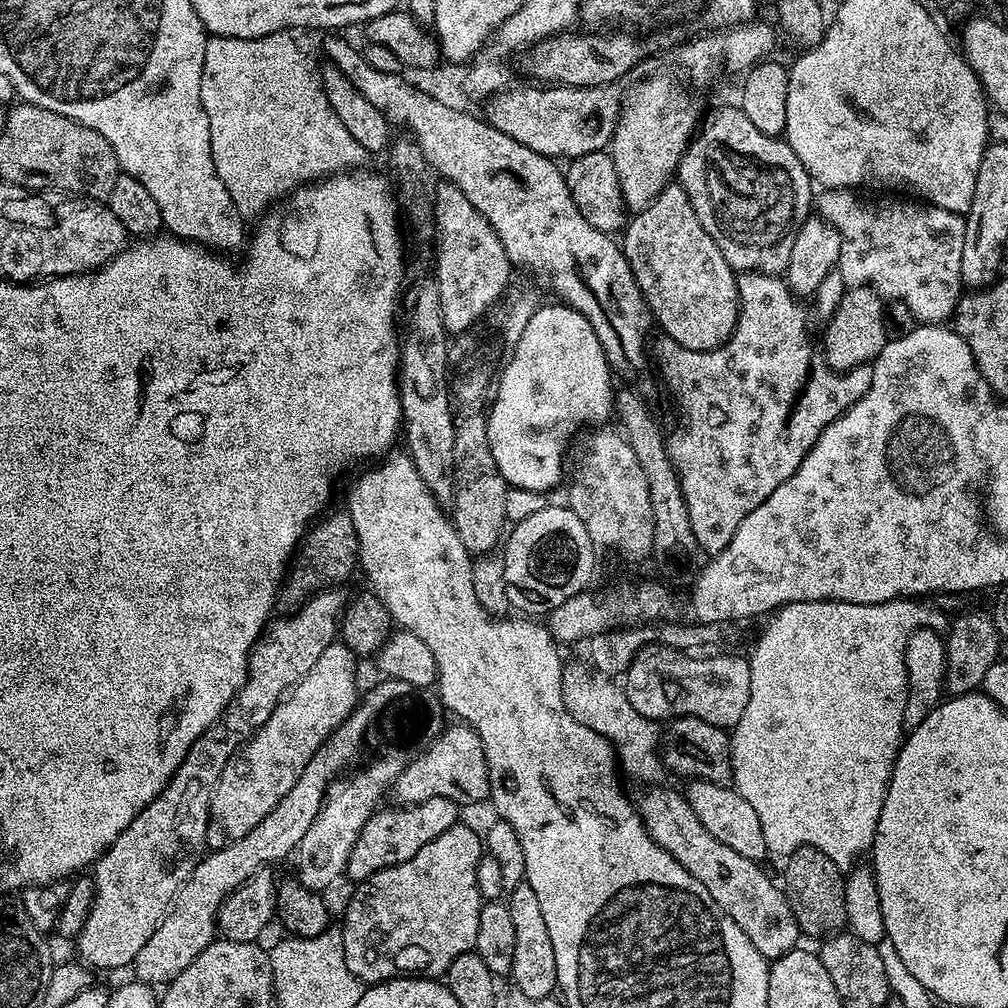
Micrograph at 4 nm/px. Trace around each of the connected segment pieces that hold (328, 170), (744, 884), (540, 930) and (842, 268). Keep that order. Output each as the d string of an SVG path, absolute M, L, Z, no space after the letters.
M288 30L253 40L209 35L206 42L200 97L206 118L210 118L214 170L218 178L222 178L222 186L230 190L234 206L245 218L259 217L271 205L268 204L271 200L287 197L305 182L359 169L366 159L364 148L354 142L338 114L334 114L334 106L330 106L330 98L326 98L317 69L312 69L307 54L292 36L295 35Z
M652 786L641 800L638 800L638 811L646 830L671 854L686 871L698 878L702 886L706 886L710 898L728 917L736 923L738 930L754 942L758 954L771 962L782 954L791 952L801 943L802 933L794 918L794 910L790 906L787 895L779 883L776 884L760 869L761 865L750 858L742 858L735 850L730 850L702 822L698 822L698 814L688 805L687 795L671 792L665 786Z
M528 883L519 884L507 893L506 903L510 910L510 918L514 921L514 962L510 973L511 983L526 998L546 998L557 991L558 966L554 966L554 942L550 942L550 934L546 930L546 922L542 919L542 906L534 890Z
M829 188L821 191L818 196L818 214L826 222L830 222L834 226L834 230L838 230L838 234L842 238L842 250L840 251L840 262L838 265L838 276L845 280L848 288L863 288L865 286L874 289L885 301L896 301L905 303L910 308L910 313L914 315L917 321L924 324L939 325L941 322L948 322L953 319L956 304L962 295L962 246L966 238L966 226L964 225L965 217L959 212L951 212L945 208L939 208L927 202L913 202L908 198L888 198L892 200L863 200L860 194L857 194L851 188Z

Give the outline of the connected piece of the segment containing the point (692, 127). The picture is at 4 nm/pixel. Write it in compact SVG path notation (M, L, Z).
M648 76L638 81L629 92L623 93L610 151L614 158L614 170L618 170L621 194L629 211L644 209L667 184L673 183L680 160L696 135L701 120L702 112L700 116L695 102L684 93L678 81L668 76Z

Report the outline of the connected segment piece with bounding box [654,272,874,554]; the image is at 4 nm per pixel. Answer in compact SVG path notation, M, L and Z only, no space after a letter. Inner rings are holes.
M742 272L736 277L736 285L740 295L740 316L736 319L736 329L732 331L732 336L721 348L716 348L713 352L686 350L678 346L678 342L661 335L660 341L656 344L656 356L654 352L655 367L656 364L660 367L660 376L664 379L669 394L680 403L680 408L684 411L684 429L676 428L672 433L670 431L667 433L668 456L672 459L672 465L675 466L676 474L680 478L680 489L688 507L690 526L699 551L708 552L707 554L720 552L728 545L730 538L734 538L734 530L742 526L742 518L758 510L758 506L762 506L762 502L766 502L766 498L770 498L770 494L774 494L774 490L778 490L778 486L782 486L782 482L786 482L786 478L790 478L790 474L794 474L794 470L802 466L802 458L810 454L822 430L826 430L826 426L830 426L830 422L838 419L843 412L850 410L850 406L854 406L854 402L858 402L858 398L862 398L866 390L870 390L870 382L874 382L872 364L854 366L845 372L838 372L825 362L823 355L811 356L810 353L804 352L808 348L808 316L800 305L803 303L788 289L787 283L779 275L767 272Z

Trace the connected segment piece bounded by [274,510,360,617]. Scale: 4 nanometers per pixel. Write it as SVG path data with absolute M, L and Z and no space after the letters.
M347 511L331 512L309 527L290 561L286 582L281 583L274 605L275 611L281 617L292 615L293 611L301 608L311 596L340 586L343 580L351 578L352 571L354 573L357 571L360 547L352 519L348 517Z

